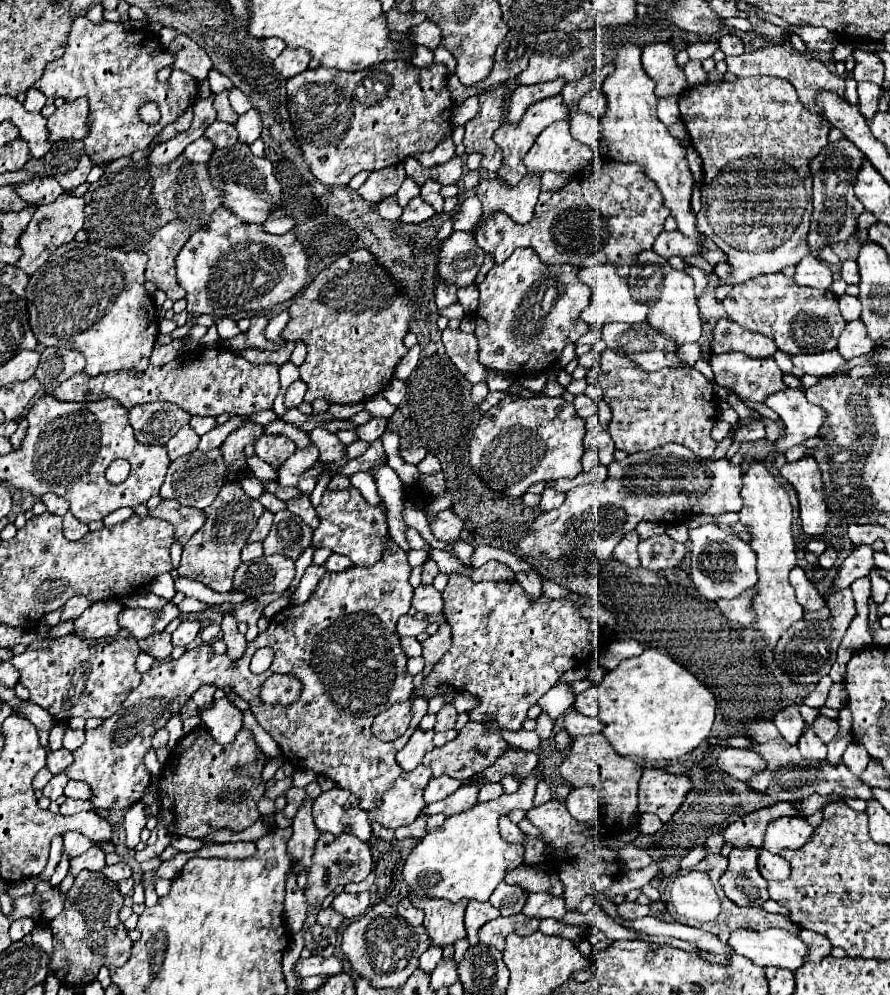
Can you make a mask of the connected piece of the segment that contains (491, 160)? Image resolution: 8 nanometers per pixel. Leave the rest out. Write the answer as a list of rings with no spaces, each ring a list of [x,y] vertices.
[[[506,84],[485,91],[480,95],[478,114],[466,124],[464,134],[466,154],[472,152],[482,154],[482,168],[490,172],[496,172],[502,166],[502,152],[494,144],[492,134],[506,120],[506,106],[510,94],[512,90]]]

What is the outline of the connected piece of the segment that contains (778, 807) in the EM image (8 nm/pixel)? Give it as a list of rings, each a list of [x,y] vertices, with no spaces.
[[[776,802],[774,806],[760,808],[756,812],[750,812],[734,820],[724,830],[724,838],[726,842],[732,842],[734,848],[762,848],[762,836],[766,832],[766,826],[774,822],[774,818],[782,818],[782,816],[792,818],[802,814],[788,802]]]

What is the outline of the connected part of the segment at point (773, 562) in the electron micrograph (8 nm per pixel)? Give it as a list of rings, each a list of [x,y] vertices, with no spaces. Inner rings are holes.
[[[752,462],[748,472],[744,474],[744,508],[738,512],[740,522],[748,526],[748,532],[752,534],[752,548],[758,556],[758,584],[756,584],[756,598],[754,598],[754,610],[758,614],[754,622],[754,630],[764,636],[764,642],[768,646],[774,646],[780,636],[798,620],[802,620],[802,606],[796,602],[794,588],[788,582],[790,570],[796,566],[796,546],[790,532],[792,524],[792,506],[790,498],[784,492],[784,488],[776,482],[776,478],[768,472],[766,464]]]

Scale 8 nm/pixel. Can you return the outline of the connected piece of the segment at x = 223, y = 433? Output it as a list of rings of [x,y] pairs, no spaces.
[[[232,416],[226,424],[220,424],[220,426],[216,426],[214,430],[210,430],[208,434],[204,434],[202,438],[200,438],[200,444],[198,444],[198,448],[200,450],[214,450],[214,448],[220,448],[222,446],[222,442],[240,426],[240,424],[244,424],[246,420],[242,418],[242,416]]]

